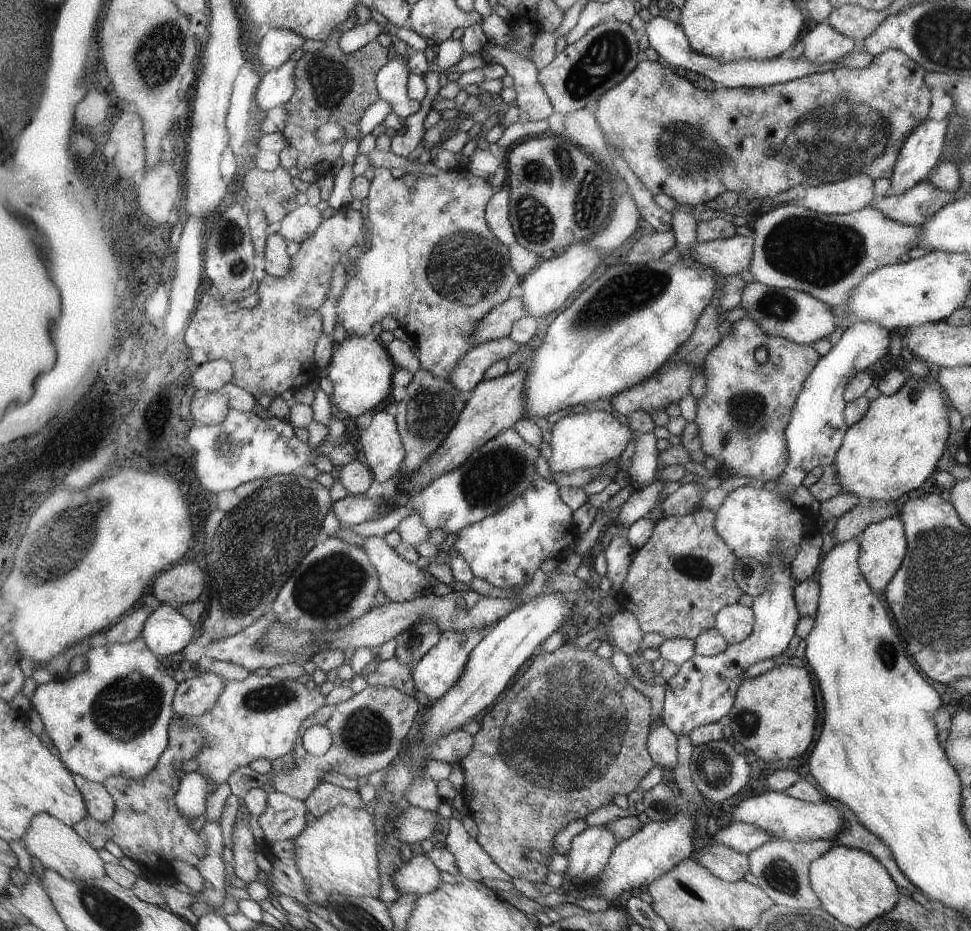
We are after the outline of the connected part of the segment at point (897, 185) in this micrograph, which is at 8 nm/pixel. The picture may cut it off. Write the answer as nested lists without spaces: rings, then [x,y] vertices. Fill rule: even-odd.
[[[945,118],[945,120],[925,120],[921,126],[917,126],[917,130],[913,130],[913,134],[905,140],[901,152],[899,152],[899,160],[895,164],[895,170],[893,170],[893,176],[889,178],[891,184],[885,192],[885,198],[891,198],[891,196],[901,196],[905,194],[907,190],[911,190],[913,186],[917,186],[919,182],[923,182],[931,170],[937,166],[937,162],[941,160],[941,146],[945,142],[945,132],[947,132],[947,124],[951,122],[953,118]]]

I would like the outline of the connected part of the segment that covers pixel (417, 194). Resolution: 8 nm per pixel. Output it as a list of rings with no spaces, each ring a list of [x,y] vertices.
[[[459,166],[457,170],[449,170],[449,172],[439,172],[437,176],[427,176],[427,174],[403,174],[401,178],[395,178],[391,174],[391,170],[387,168],[373,168],[373,180],[369,186],[369,238],[371,238],[371,248],[365,250],[361,254],[361,258],[355,260],[355,270],[357,274],[349,278],[349,282],[345,284],[343,296],[337,302],[337,322],[343,324],[343,328],[351,334],[351,336],[371,336],[371,328],[375,322],[381,322],[387,314],[391,314],[393,318],[397,318],[399,326],[413,336],[417,348],[421,350],[417,356],[421,360],[423,370],[433,372],[437,378],[451,378],[451,374],[461,366],[461,360],[475,348],[473,344],[473,336],[477,334],[477,326],[481,326],[481,322],[489,316],[489,312],[493,312],[495,306],[501,306],[505,302],[509,302],[513,296],[517,296],[517,290],[523,282],[523,278],[515,272],[513,268],[513,254],[511,254],[511,246],[503,244],[501,238],[497,238],[497,234],[493,232],[489,218],[487,218],[487,210],[489,210],[489,202],[491,198],[497,194],[497,190],[491,186],[491,178],[479,178],[473,172],[469,172],[467,166]]]

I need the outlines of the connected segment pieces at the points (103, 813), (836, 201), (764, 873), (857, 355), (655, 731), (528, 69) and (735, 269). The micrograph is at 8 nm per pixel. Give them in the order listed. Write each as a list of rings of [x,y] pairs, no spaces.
[[[75,776],[81,792],[85,794],[85,804],[89,806],[89,816],[97,818],[99,822],[109,822],[113,820],[113,816],[117,814],[117,800],[115,796],[109,792],[109,788],[105,784],[93,782],[85,776]]]
[[[857,174],[841,182],[805,188],[803,194],[807,196],[803,196],[801,200],[801,208],[827,216],[845,216],[859,212],[875,202],[873,182],[875,180],[867,174]]]
[[[769,840],[747,854],[749,858],[749,872],[755,876],[757,886],[765,890],[765,894],[775,902],[775,906],[785,906],[789,910],[817,910],[821,900],[815,896],[811,882],[809,882],[809,866],[813,860],[821,858],[835,842],[831,840],[817,840],[805,844],[793,844],[783,840]]]
[[[857,322],[845,328],[837,344],[817,362],[813,372],[803,384],[801,394],[797,396],[797,402],[793,406],[793,414],[789,418],[789,424],[785,428],[785,442],[787,442],[787,466],[783,474],[777,478],[777,488],[773,490],[779,494],[783,500],[789,502],[789,496],[797,486],[803,484],[807,472],[813,468],[829,466],[835,462],[835,456],[839,448],[843,446],[845,432],[849,430],[847,420],[845,420],[845,406],[847,402],[843,400],[845,386],[849,380],[865,370],[867,366],[875,364],[879,358],[883,358],[889,350],[889,340],[891,332],[881,326],[879,322]]]
[[[653,722],[647,736],[647,748],[657,766],[673,770],[673,766],[677,764],[677,736],[667,726]]]
[[[487,42],[481,48],[481,56],[485,64],[501,64],[507,74],[513,78],[515,88],[515,106],[521,108],[525,114],[529,114],[529,122],[547,120],[555,110],[553,104],[545,92],[545,86],[539,80],[539,70],[535,62],[529,58],[515,54],[503,46],[493,46]]]
[[[733,236],[727,240],[713,240],[713,242],[697,242],[693,246],[693,258],[699,264],[713,268],[721,276],[741,274],[749,270],[753,256],[753,238]]]

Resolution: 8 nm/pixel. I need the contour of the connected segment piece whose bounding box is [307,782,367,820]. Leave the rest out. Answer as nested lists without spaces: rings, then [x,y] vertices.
[[[323,782],[307,800],[307,808],[317,816],[317,820],[339,806],[347,806],[351,810],[365,810],[367,804],[363,802],[359,790],[349,790],[335,784],[323,784]]]

